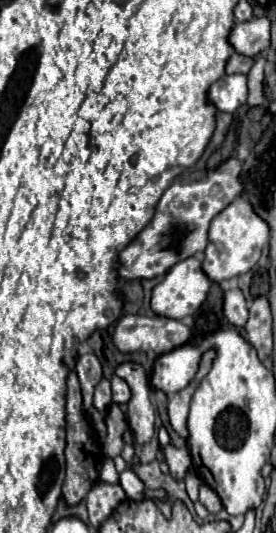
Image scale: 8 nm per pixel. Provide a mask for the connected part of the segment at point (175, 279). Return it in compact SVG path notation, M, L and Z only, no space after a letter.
M196 257L176 263L152 291L152 309L162 317L194 315L210 289L210 279Z

